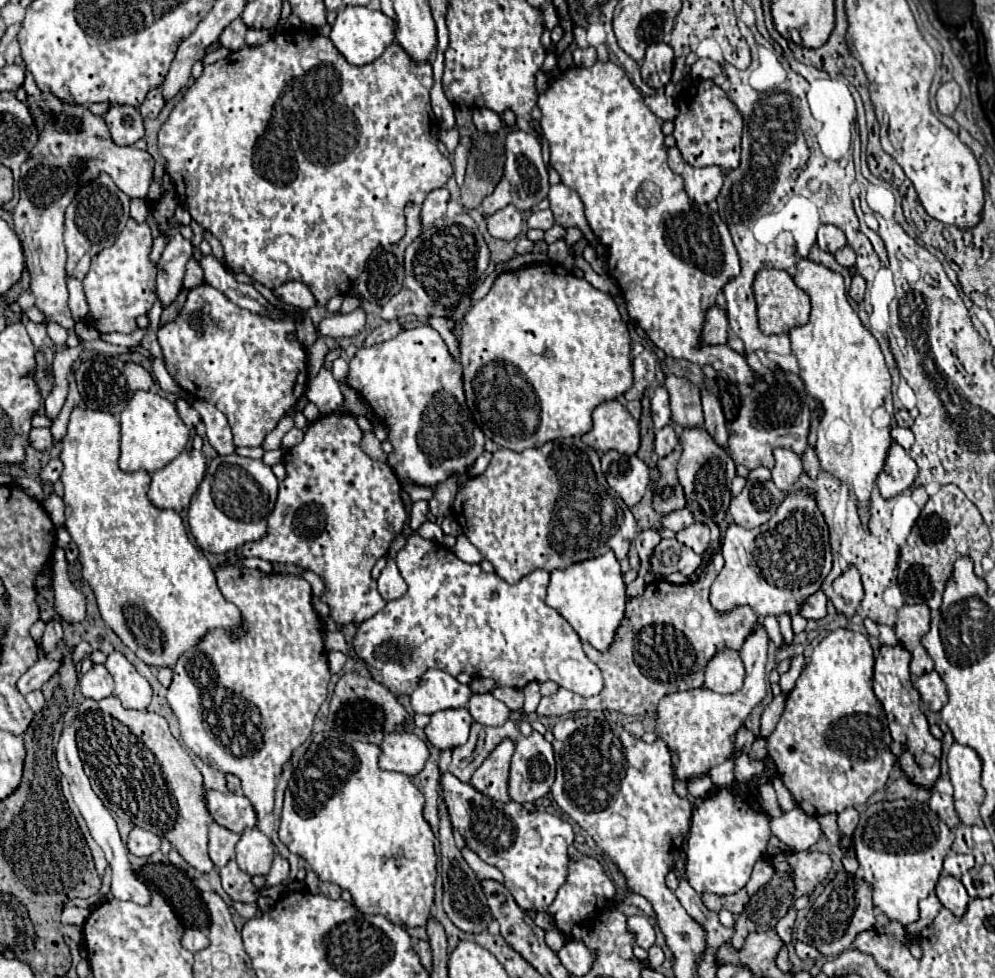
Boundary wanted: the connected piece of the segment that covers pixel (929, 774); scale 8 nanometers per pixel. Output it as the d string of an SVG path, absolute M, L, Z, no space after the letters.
M883 645L879 651L879 657L875 661L875 677L873 677L873 689L877 699L883 703L889 729L891 729L891 751L899 761L901 771L909 777L909 781L923 789L933 789L933 785L941 777L941 741L935 739L929 731L927 717L919 709L919 695L917 689L911 685L911 673L909 673L909 661L911 655L901 645L887 647Z

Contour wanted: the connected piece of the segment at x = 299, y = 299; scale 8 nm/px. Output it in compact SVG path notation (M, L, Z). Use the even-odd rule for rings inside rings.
M301 281L283 283L281 287L275 289L275 297L281 299L283 303L291 305L291 307L301 309L301 311L307 311L307 309L311 309L315 305L315 297L307 289L307 285L301 283Z

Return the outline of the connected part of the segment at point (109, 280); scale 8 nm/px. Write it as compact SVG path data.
M129 217L129 223L125 225L125 231L121 231L117 241L91 259L91 269L83 279L83 291L91 309L87 323L95 327L99 333L133 333L137 329L135 317L147 315L153 307L157 299L157 265L149 259L151 247L153 235L149 223L137 223L133 217Z

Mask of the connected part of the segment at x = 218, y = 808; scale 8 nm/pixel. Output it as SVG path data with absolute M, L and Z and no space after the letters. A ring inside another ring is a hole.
M209 791L205 793L205 799L211 817L229 831L241 833L245 827L257 825L257 813L253 811L253 805L243 793L223 795L217 791Z

